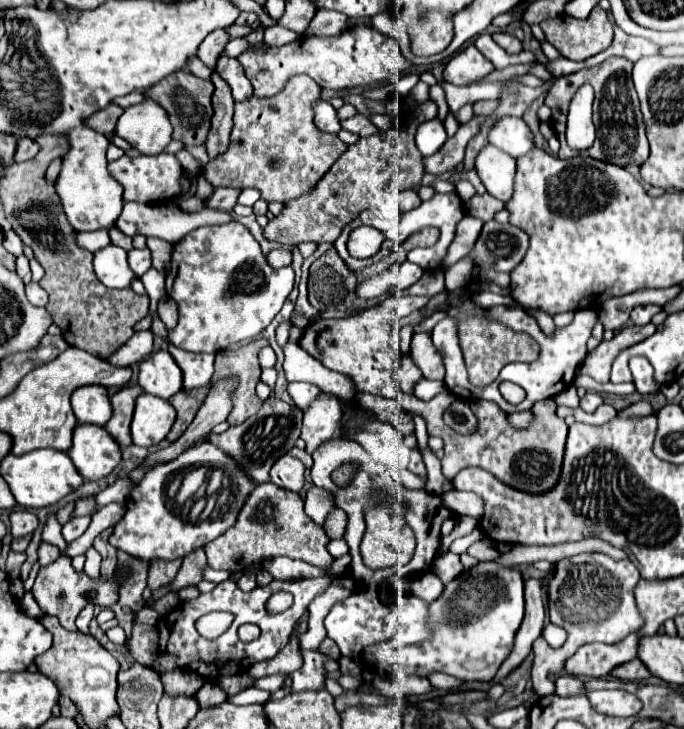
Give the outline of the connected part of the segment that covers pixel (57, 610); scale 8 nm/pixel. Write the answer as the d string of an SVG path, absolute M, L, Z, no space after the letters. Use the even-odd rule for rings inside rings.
M61 556L59 560L55 560L53 564L45 566L39 570L37 574L37 580L33 584L33 598L37 600L39 608L45 612L45 614L51 614L59 620L59 624L67 630L75 630L75 618L77 614L81 612L83 606L87 606L89 602L97 602L99 600L99 606L105 608L111 607L111 604L117 602L119 598L119 584L129 576L129 572L121 572L119 576L113 574L111 578L89 578L85 572L77 572L73 566L71 566L71 560Z

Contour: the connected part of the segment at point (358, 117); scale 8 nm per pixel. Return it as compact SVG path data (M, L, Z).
M355 114L347 120L341 120L341 128L357 134L357 136L371 136L371 134L377 134L377 128L369 122L367 116L363 114Z

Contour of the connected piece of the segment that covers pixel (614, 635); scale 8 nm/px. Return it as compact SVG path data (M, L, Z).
M579 554L579 556L565 558L557 564L557 574L555 574L553 582L549 582L549 602L547 604L549 604L551 622L567 630L567 642L561 648L551 648L545 640L537 640L533 643L534 660L531 669L531 681L539 696L553 694L551 676L563 672L565 660L569 660L577 652L579 646L591 644L591 642L617 644L627 634L641 628L641 626L635 626L637 618L635 618L635 606L633 606L633 602L635 602L633 590L635 590L637 582L639 582L639 570L629 560L613 560L607 554Z

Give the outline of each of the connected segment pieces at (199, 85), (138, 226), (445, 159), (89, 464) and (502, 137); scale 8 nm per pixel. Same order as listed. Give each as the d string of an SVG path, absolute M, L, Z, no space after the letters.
M177 70L163 80L159 80L155 86L151 86L145 92L149 98L153 98L163 110L167 112L171 124L173 124L173 138L183 140L183 144L205 144L207 132L209 132L209 118L213 116L211 110L211 94L213 94L213 82L197 78L185 70Z
M127 202L125 206L123 206L123 212L121 212L121 216L117 218L117 228L121 230L121 232L125 232L127 236L137 236L137 234L141 234L141 236L155 236L155 238L161 238L161 240L167 240L167 242L171 242L171 244L175 244L175 242L179 242L179 240L183 240L189 232L193 232L193 230L197 230L199 226L209 226L209 224L225 224L225 222L233 222L235 218L233 216L229 216L229 214L225 214L225 212L217 212L217 210L209 210L209 208L203 208L201 212L195 212L195 214L187 214L187 212L183 212L177 204L175 206L165 206L165 210L153 210L151 206L147 206L147 204L139 204L139 202Z
M475 115L468 123L460 125L452 138L448 138L435 154L425 158L425 170L435 176L453 172L457 168L457 164L463 161L469 140L479 132L481 124L485 120L486 116Z
M77 424L67 456L85 480L101 480L121 462L121 448L101 426Z
M515 116L497 118L487 140L489 140L489 144L505 150L513 158L527 154L535 144L529 126L521 118L515 118Z

